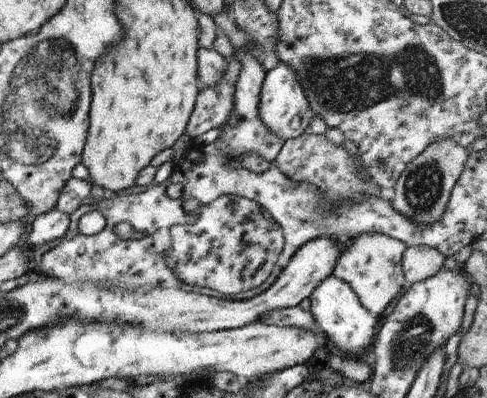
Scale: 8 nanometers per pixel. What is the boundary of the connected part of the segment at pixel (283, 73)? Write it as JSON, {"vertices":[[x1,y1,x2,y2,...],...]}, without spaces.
{"vertices":[[277,63,263,78,257,104,259,121,270,134,283,140,293,139,308,130,309,122,315,117,309,109,304,91,299,87,297,78,289,65]]}

